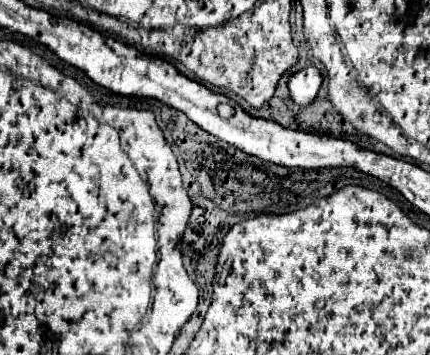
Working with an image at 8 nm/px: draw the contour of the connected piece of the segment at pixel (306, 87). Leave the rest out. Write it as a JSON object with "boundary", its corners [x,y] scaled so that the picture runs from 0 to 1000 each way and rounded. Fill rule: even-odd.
{"boundary":[[[716,183],[698,200],[688,200],[674,228],[670,228],[670,251],[674,251],[674,273],[684,279],[684,290],[693,296],[716,296],[740,251],[749,239],[749,211],[730,183]]]}

